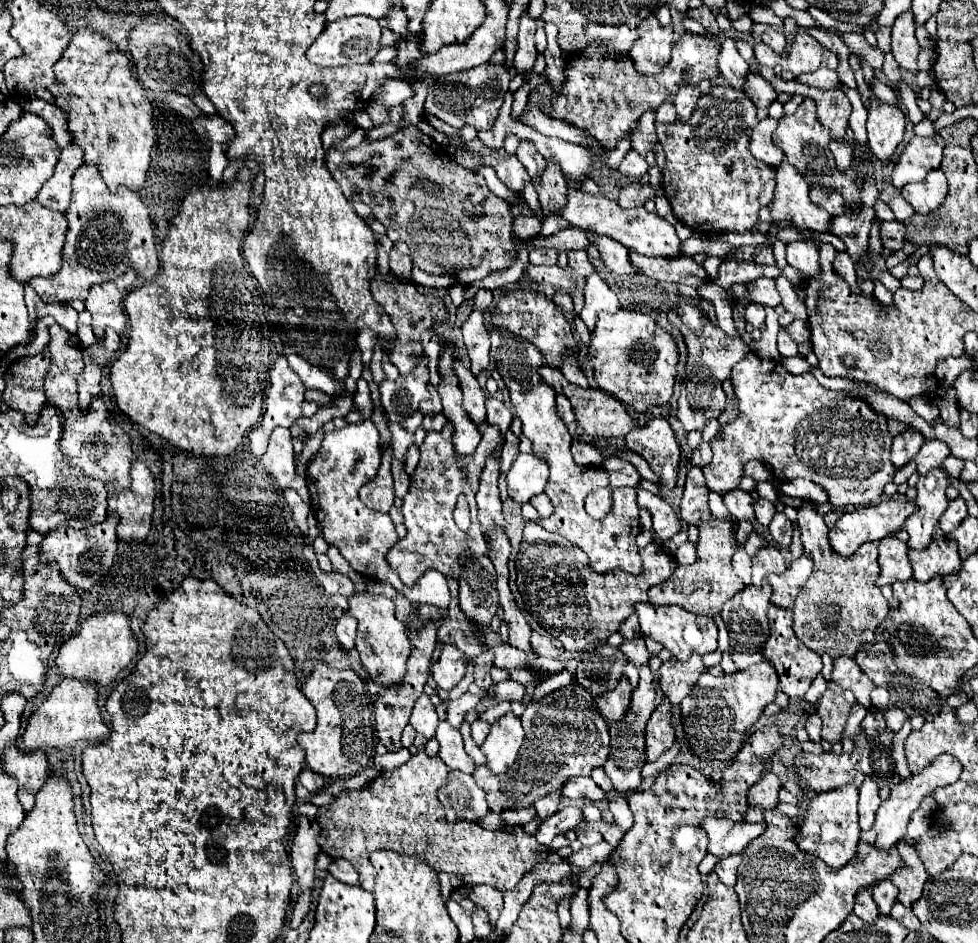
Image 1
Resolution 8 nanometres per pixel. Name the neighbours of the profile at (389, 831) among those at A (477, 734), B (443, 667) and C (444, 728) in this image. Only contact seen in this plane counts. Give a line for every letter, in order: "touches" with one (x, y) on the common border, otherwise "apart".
A: apart
B: apart
C: touches (444, 762)

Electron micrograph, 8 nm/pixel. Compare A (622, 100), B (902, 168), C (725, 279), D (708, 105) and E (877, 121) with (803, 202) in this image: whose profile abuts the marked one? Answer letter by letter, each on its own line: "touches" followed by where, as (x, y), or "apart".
A: apart
B: apart
C: apart
D: touches (774, 186)
E: apart

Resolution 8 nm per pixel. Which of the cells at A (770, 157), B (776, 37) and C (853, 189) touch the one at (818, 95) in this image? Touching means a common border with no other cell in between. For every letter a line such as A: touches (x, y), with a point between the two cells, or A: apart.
A: apart
B: apart
C: touches (818, 116)

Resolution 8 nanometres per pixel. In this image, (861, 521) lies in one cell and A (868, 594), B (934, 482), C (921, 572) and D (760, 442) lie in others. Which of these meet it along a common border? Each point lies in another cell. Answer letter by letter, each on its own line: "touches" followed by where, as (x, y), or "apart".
A: touches (842, 554)
B: touches (910, 515)
C: apart
D: touches (865, 505)

